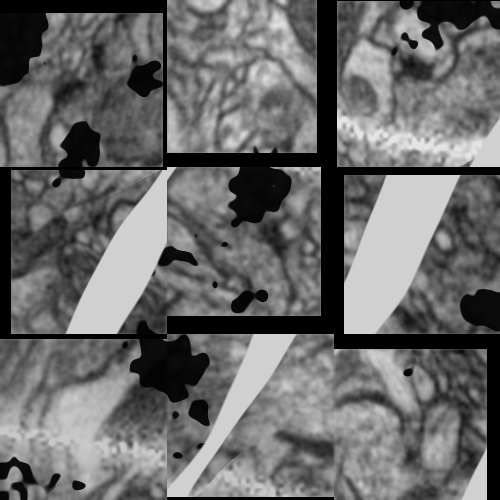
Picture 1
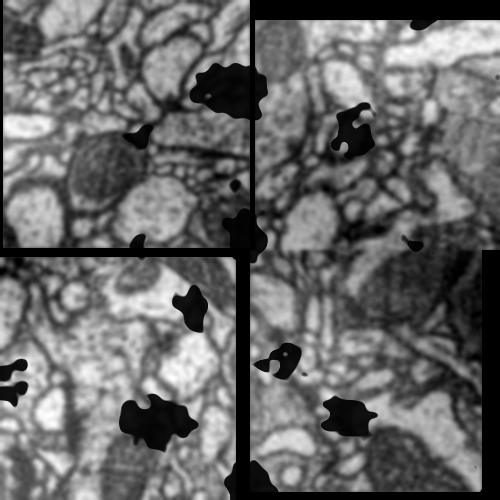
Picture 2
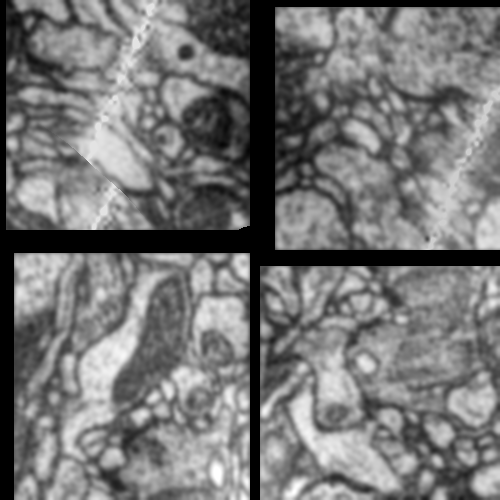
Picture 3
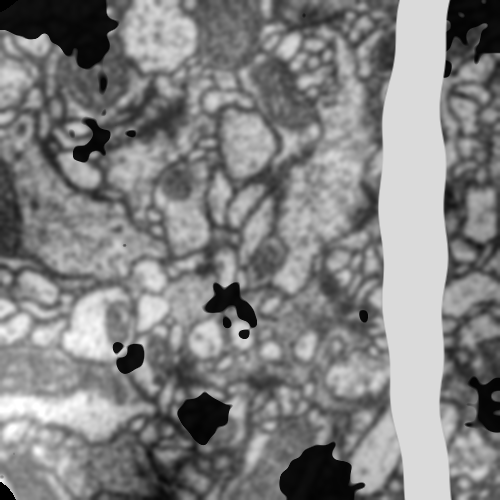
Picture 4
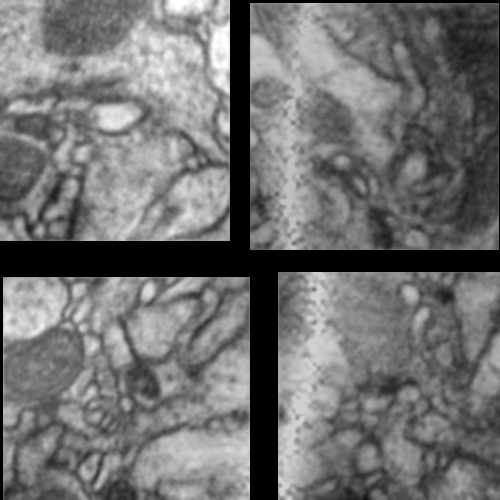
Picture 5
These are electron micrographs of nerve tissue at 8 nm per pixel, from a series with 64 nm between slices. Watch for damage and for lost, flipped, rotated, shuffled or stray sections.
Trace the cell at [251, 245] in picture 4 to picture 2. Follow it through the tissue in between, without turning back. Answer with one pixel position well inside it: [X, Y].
[182, 14]

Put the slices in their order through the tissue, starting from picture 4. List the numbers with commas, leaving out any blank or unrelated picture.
4, 5, 2, 1, 3

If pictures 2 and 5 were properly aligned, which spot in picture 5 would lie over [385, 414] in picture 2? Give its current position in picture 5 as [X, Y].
[375, 140]

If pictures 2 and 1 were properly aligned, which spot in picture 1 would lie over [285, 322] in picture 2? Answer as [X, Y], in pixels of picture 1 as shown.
[47, 88]

